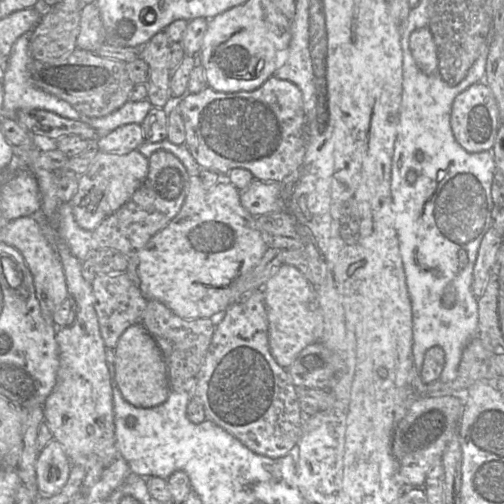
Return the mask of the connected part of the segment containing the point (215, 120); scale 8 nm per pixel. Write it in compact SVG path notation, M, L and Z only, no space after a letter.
M270 77L253 91L223 93L209 86L197 94L186 93L177 105L185 126L185 145L200 168L226 176L234 168L249 170L254 179L284 180L303 163L308 145L308 122L304 111L303 95L294 83Z

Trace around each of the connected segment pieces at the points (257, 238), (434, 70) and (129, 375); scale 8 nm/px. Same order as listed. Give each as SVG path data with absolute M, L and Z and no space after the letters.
M199 175L189 178L189 190L179 213L161 231L156 233L148 243L133 257L125 271L130 279L138 286L142 295L149 300L158 300L166 305L172 312L183 319L219 317L232 303L232 287L242 277L247 275L261 260L268 246L264 242L259 229L256 226L255 217L247 212L240 202L240 191L226 178L221 180L212 188L205 189L202 186Z
M428 26L418 28L411 33L409 47L418 68L423 73L439 74L437 48Z
M142 323L129 326L115 350L116 383L123 398L138 408L151 408L166 401L171 391L167 367L160 348Z

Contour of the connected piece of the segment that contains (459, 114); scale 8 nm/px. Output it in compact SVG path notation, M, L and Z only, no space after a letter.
M485 81L472 84L456 96L450 122L455 140L468 153L492 151L500 126L500 118L496 99Z

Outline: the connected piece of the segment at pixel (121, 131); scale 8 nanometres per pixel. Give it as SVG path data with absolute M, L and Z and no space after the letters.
M126 124L105 136L99 136L95 147L105 153L128 153L136 150L144 141L140 124Z

